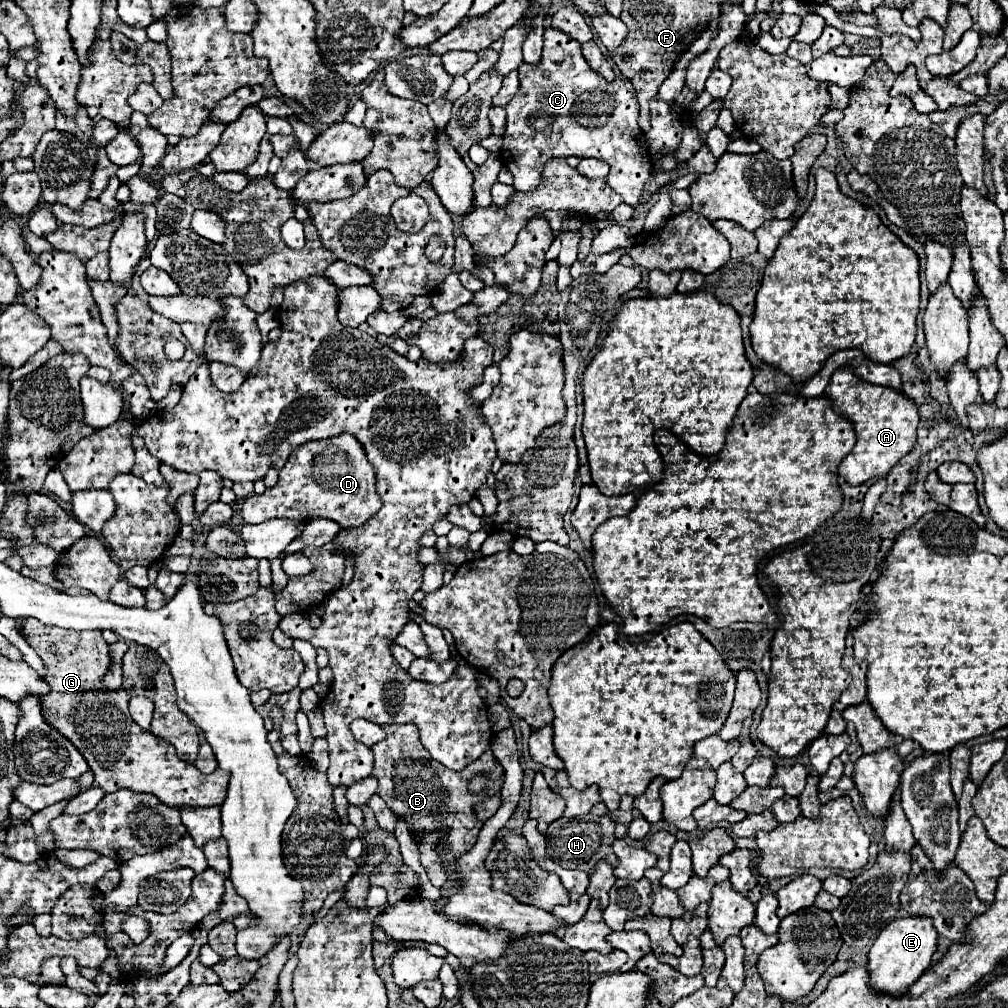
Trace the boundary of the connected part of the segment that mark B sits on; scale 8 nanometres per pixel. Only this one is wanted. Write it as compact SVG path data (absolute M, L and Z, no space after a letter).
M414 723L382 725L382 729L386 731L386 739L372 747L372 775L378 779L378 795L396 813L396 817L408 825L414 839L418 839L418 833L430 833L430 829L434 829L434 833L442 833L444 853L452 857L468 853L474 847L484 825L474 811L474 803L484 801L484 795L472 795L466 787L468 779L476 773L488 773L492 779L492 787L488 789L490 795L494 795L496 789L502 787L504 771L492 749L486 749L486 753L478 757L478 761L466 765L466 769L450 771L444 765L438 765L438 761L434 761L430 753L426 753L426 747L422 747L418 739L418 727Z

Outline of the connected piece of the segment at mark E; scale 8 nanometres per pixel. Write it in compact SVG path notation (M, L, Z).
M908 915L890 921L880 931L868 953L870 985L874 985L874 989L880 993L890 995L906 993L906 989L930 967L932 955L936 953L936 945L938 945L938 931L932 925L932 917Z

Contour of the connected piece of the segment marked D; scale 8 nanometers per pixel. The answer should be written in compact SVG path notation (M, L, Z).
M342 433L322 441L308 441L290 453L274 487L268 487L262 495L250 495L244 499L240 515L246 523L262 523L274 517L294 521L324 517L342 527L362 525L382 505L374 481L374 469L354 435Z

